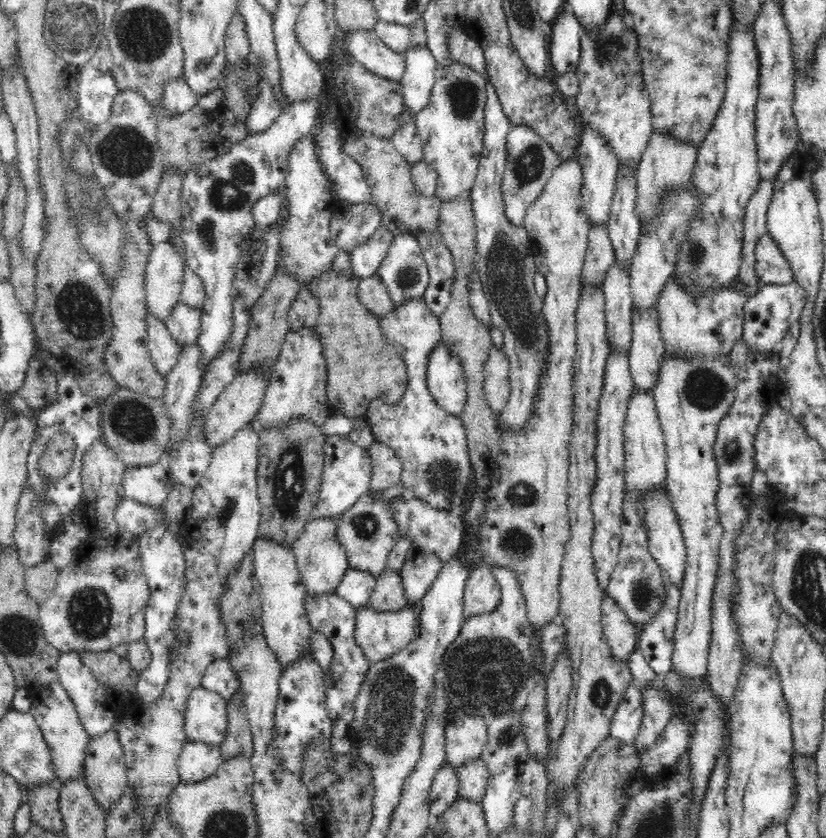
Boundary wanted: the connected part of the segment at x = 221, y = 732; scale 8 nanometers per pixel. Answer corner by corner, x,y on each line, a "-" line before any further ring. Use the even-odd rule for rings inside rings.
202,685
188,698
184,712
187,739
220,746
228,728
227,700

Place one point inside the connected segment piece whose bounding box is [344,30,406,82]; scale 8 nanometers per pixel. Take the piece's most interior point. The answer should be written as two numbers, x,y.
365,46

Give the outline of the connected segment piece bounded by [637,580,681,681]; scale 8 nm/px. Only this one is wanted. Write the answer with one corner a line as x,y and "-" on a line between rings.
666,580
666,600
657,617
639,627
637,647
644,653
648,664
663,681
671,671
673,638
675,635
681,589

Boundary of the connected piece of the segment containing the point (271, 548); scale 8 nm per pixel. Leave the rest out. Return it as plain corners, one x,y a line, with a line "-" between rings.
257,538
252,548
254,553
255,576
262,585
261,622
263,633
268,646
277,654
278,660
284,668
292,665
302,655
307,653
307,646
311,642
312,628
305,616
304,601
307,588
302,582
300,571
293,549
280,546
273,540

